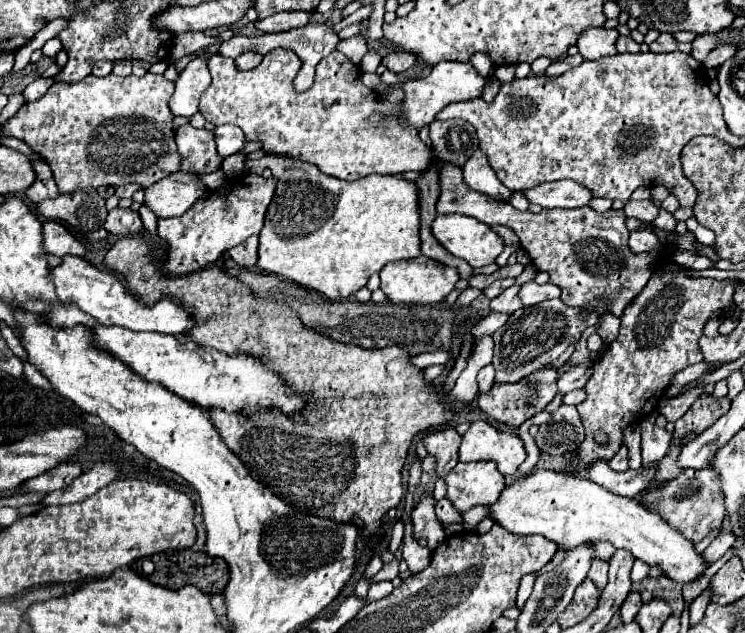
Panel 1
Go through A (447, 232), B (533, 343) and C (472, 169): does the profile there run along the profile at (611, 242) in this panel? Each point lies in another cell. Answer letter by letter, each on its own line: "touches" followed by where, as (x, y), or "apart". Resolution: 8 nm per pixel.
A: touches (466, 215)
B: touches (587, 302)
C: touches (479, 191)

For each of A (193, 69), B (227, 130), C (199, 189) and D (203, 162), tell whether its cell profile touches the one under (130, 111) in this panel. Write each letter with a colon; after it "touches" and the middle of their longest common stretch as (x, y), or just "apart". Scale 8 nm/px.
A: touches (169, 100)
B: apart
C: touches (161, 178)
D: touches (178, 150)

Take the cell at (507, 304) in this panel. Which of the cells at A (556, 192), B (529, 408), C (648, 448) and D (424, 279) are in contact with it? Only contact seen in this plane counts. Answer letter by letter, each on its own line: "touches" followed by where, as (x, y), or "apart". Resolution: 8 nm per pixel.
A: apart
B: apart
C: apart
D: apart

